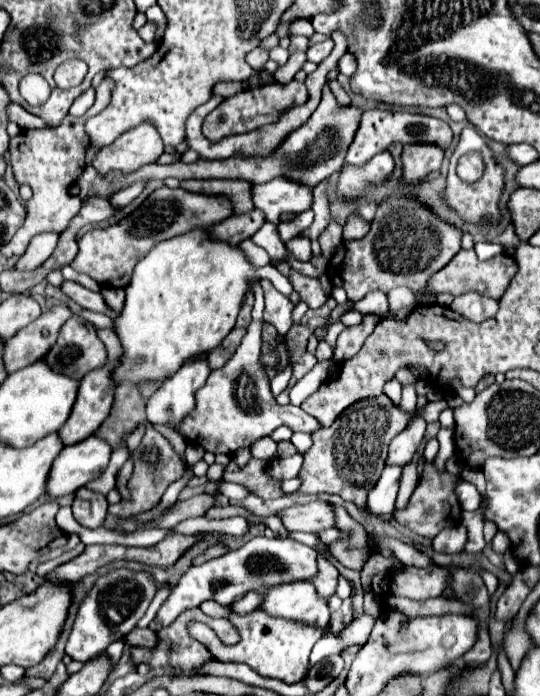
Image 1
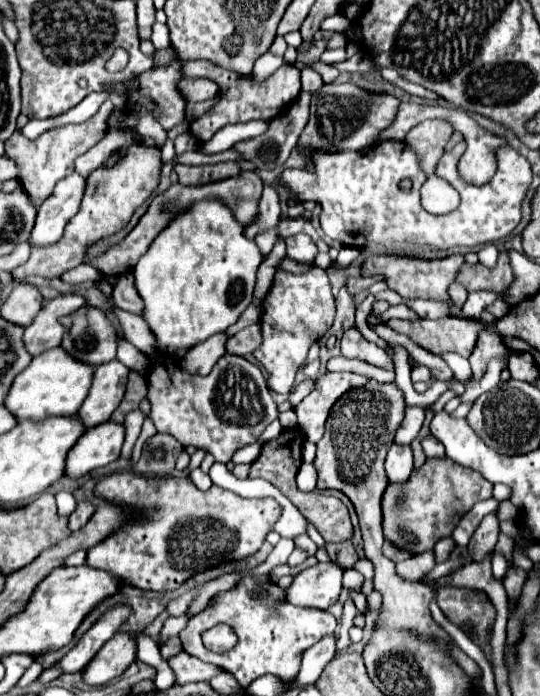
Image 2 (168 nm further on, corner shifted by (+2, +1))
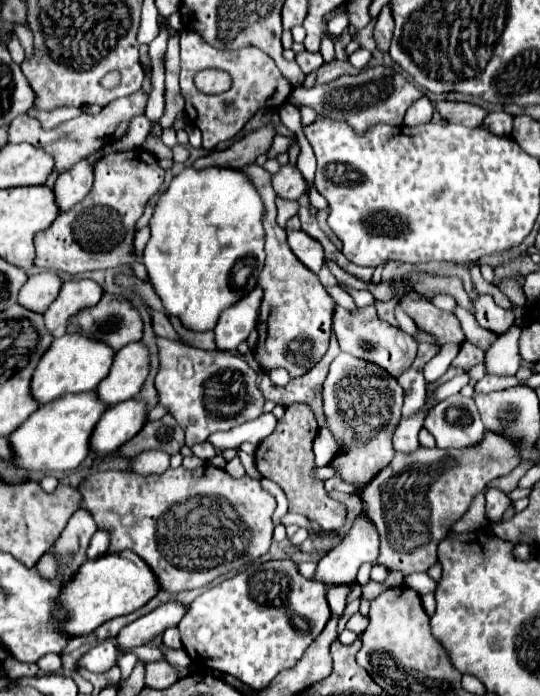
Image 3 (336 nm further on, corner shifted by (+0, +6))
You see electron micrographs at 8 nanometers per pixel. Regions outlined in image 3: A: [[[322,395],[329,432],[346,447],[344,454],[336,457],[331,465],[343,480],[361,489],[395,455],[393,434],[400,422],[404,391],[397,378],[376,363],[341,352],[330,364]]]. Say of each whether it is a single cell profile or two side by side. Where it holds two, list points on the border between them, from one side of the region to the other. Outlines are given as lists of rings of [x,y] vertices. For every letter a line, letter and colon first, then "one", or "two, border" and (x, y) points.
A: one

